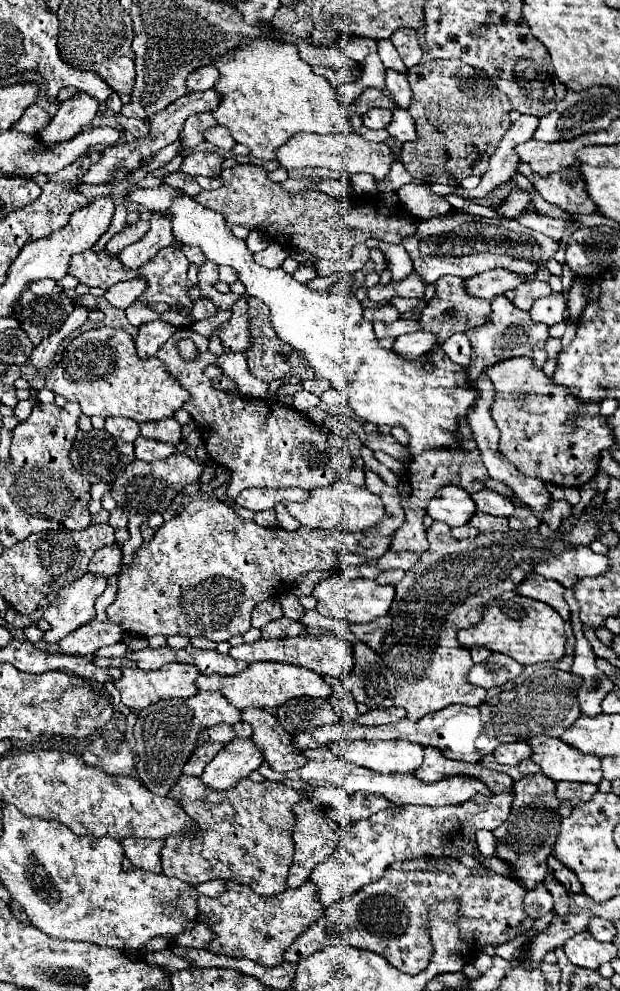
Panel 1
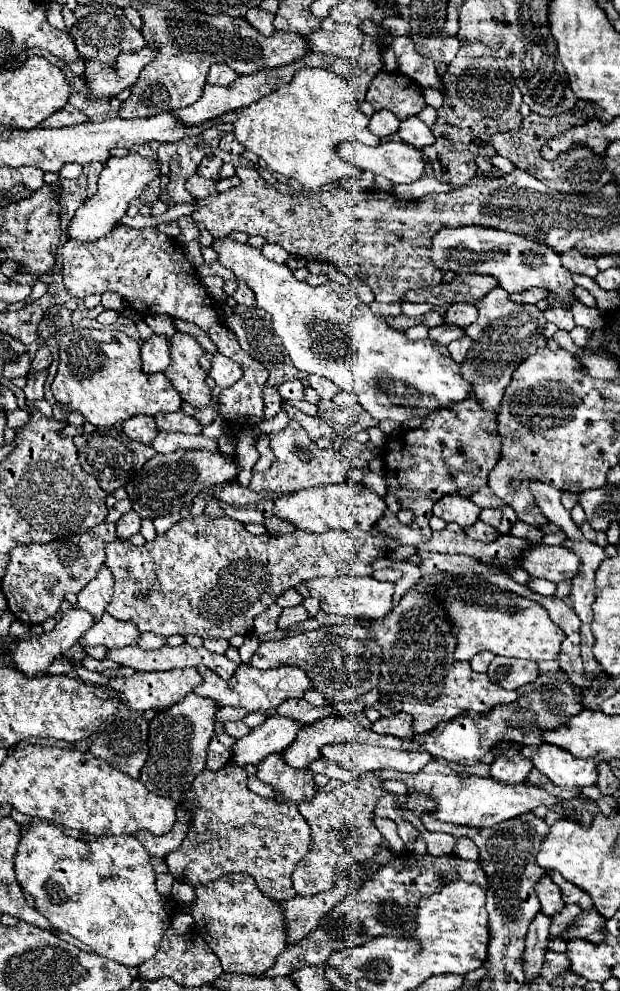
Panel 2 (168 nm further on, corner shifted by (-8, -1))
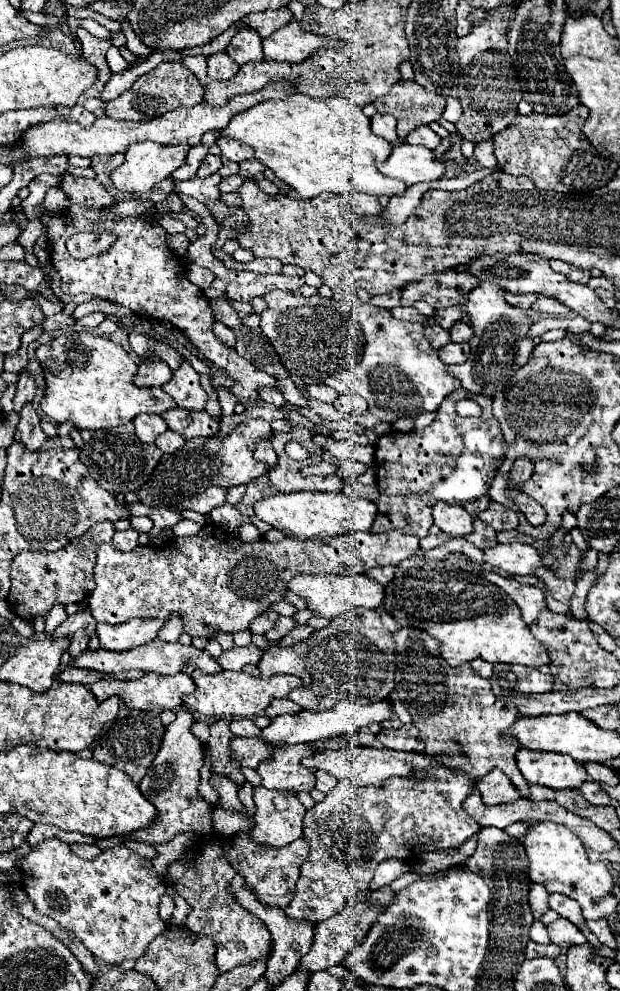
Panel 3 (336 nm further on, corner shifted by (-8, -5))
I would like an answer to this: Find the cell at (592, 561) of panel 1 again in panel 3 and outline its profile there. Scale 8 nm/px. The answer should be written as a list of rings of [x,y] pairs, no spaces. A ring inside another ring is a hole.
[[[522,542],[498,544],[496,548],[484,552],[486,552],[486,562],[490,566],[500,568],[510,576],[530,576],[534,574],[534,570],[546,568],[540,552],[530,544],[522,544]]]

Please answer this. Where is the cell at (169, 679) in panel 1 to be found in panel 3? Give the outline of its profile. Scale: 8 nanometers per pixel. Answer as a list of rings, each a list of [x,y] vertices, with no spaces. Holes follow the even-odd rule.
[[[144,674],[142,678],[138,680],[132,680],[132,682],[120,682],[120,680],[114,680],[114,678],[106,678],[106,680],[100,680],[96,684],[90,686],[90,690],[94,692],[94,696],[102,702],[110,696],[118,696],[122,698],[122,702],[132,708],[132,710],[174,710],[182,704],[182,698],[184,694],[190,694],[196,690],[196,684],[194,680],[188,676],[188,674],[176,674],[176,676],[160,676],[160,674]]]

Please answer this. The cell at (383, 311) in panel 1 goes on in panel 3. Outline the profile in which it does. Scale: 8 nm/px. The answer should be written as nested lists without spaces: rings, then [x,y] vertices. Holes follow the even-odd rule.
[[[394,290],[392,294],[384,294],[384,296],[372,296],[370,304],[372,306],[378,306],[378,308],[392,310],[392,308],[400,306],[400,290]]]

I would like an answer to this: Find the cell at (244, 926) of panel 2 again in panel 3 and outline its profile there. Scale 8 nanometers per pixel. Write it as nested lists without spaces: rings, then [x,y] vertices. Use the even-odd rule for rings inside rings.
[[[206,844],[194,862],[172,862],[166,878],[166,884],[170,884],[192,906],[192,912],[186,918],[186,928],[192,928],[194,934],[204,934],[216,942],[216,964],[220,972],[228,972],[254,960],[264,962],[272,950],[272,936],[266,924],[244,910],[228,890],[232,876],[236,876],[236,870],[226,862],[220,846]]]

